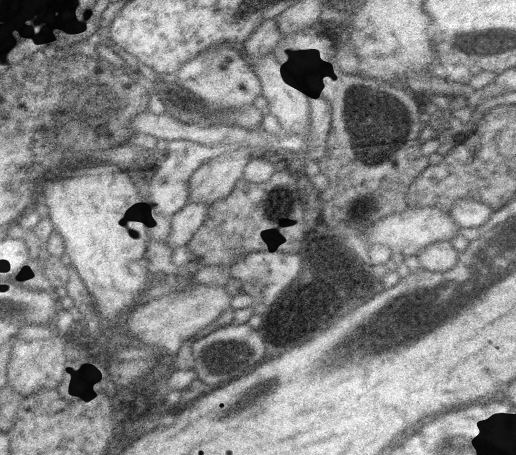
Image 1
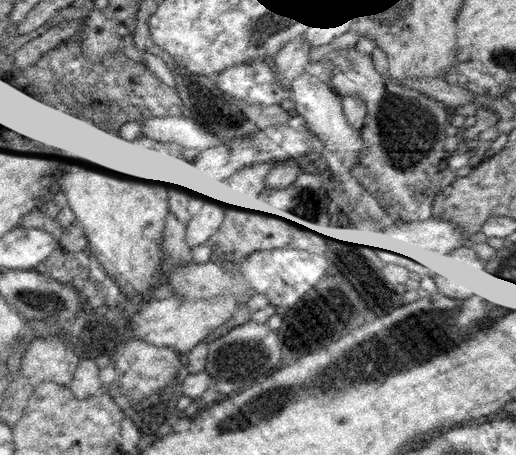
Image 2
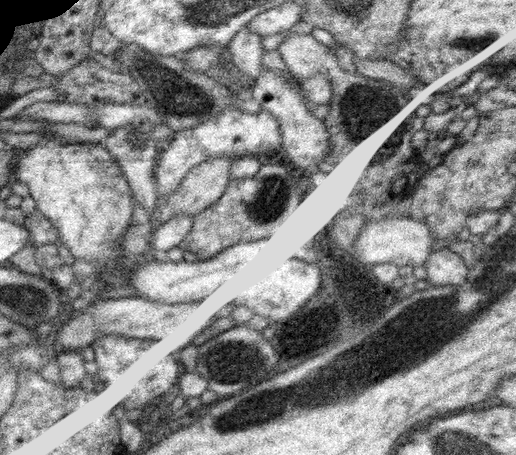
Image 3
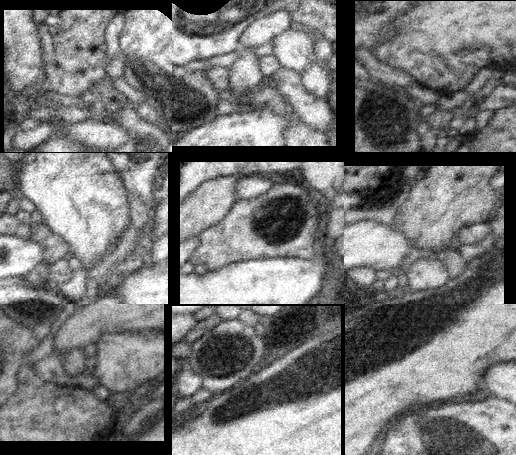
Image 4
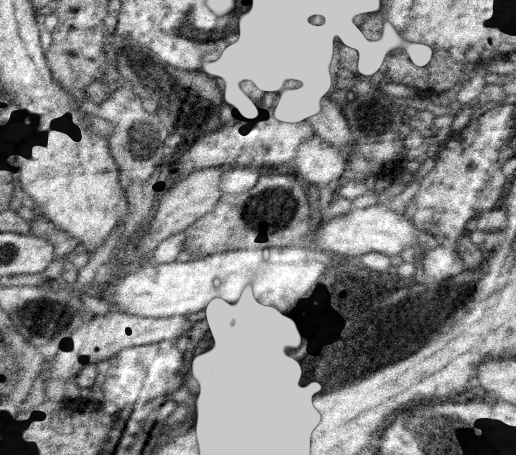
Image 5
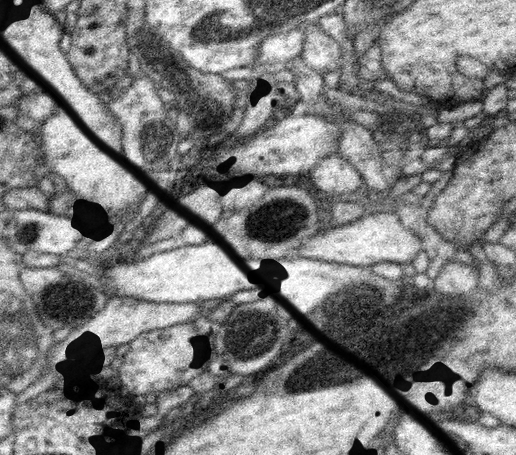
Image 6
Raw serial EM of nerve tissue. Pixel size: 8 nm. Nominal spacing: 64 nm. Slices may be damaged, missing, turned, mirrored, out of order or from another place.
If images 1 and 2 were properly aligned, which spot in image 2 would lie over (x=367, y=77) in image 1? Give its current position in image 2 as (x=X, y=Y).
(x=401, y=86)

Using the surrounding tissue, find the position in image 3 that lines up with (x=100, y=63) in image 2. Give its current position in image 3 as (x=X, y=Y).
(x=59, y=67)

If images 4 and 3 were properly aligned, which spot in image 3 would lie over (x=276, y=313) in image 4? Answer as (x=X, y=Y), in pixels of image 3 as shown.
(x=289, y=323)

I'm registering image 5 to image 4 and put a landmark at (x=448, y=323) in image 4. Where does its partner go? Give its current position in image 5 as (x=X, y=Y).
(x=448, y=324)

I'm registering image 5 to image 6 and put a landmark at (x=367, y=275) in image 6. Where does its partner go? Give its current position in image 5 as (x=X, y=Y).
(x=357, y=265)

